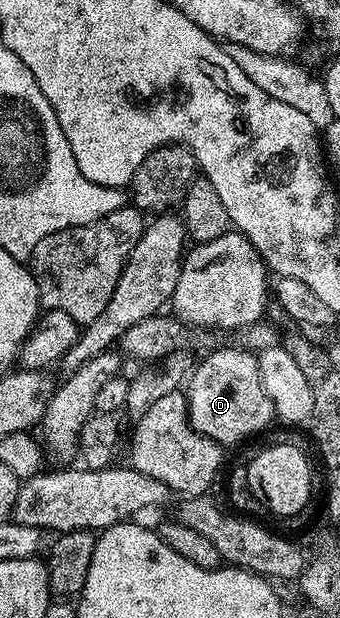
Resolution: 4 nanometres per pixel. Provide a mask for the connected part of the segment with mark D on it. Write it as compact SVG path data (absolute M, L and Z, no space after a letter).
M241 347L218 348L211 356L206 356L202 361L197 361L196 367L189 373L188 385L185 389L188 402L190 424L202 436L212 438L217 444L229 446L262 432L269 426L270 420L275 419L274 407L264 390L264 382L260 382L260 366L255 353Z

